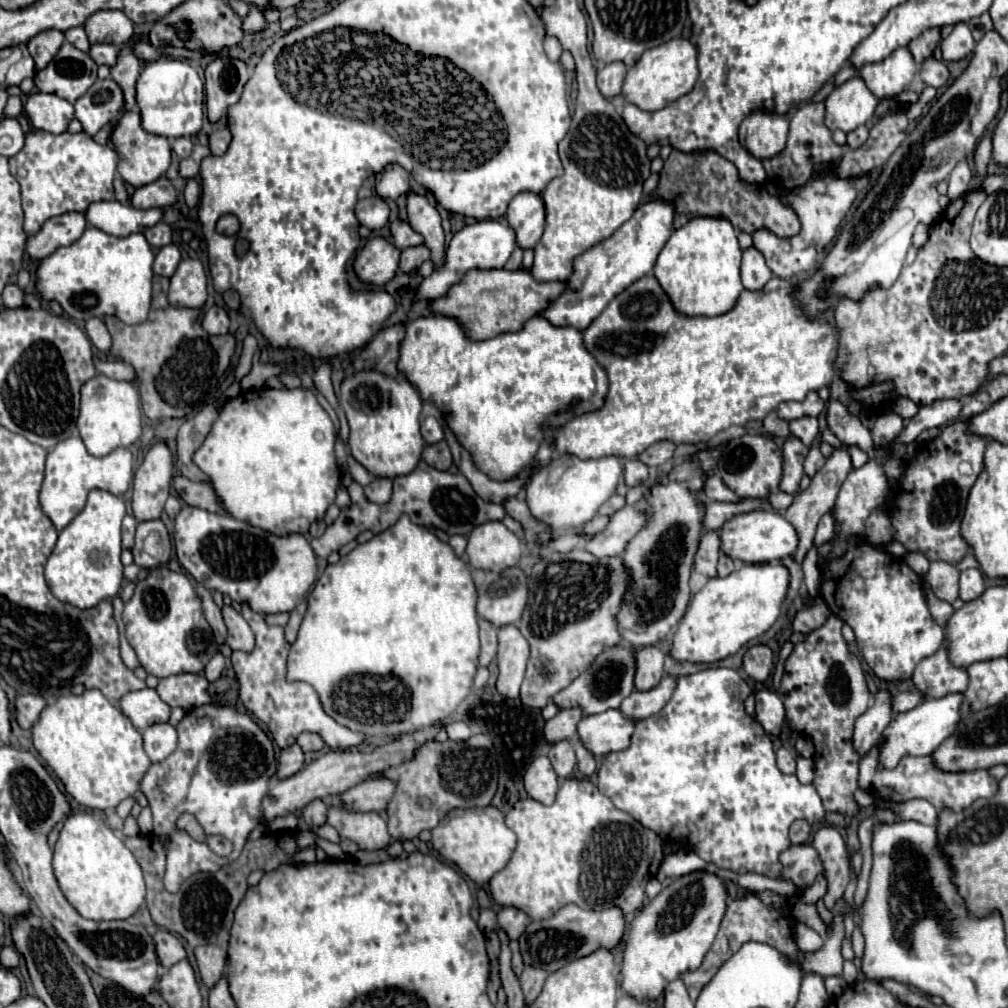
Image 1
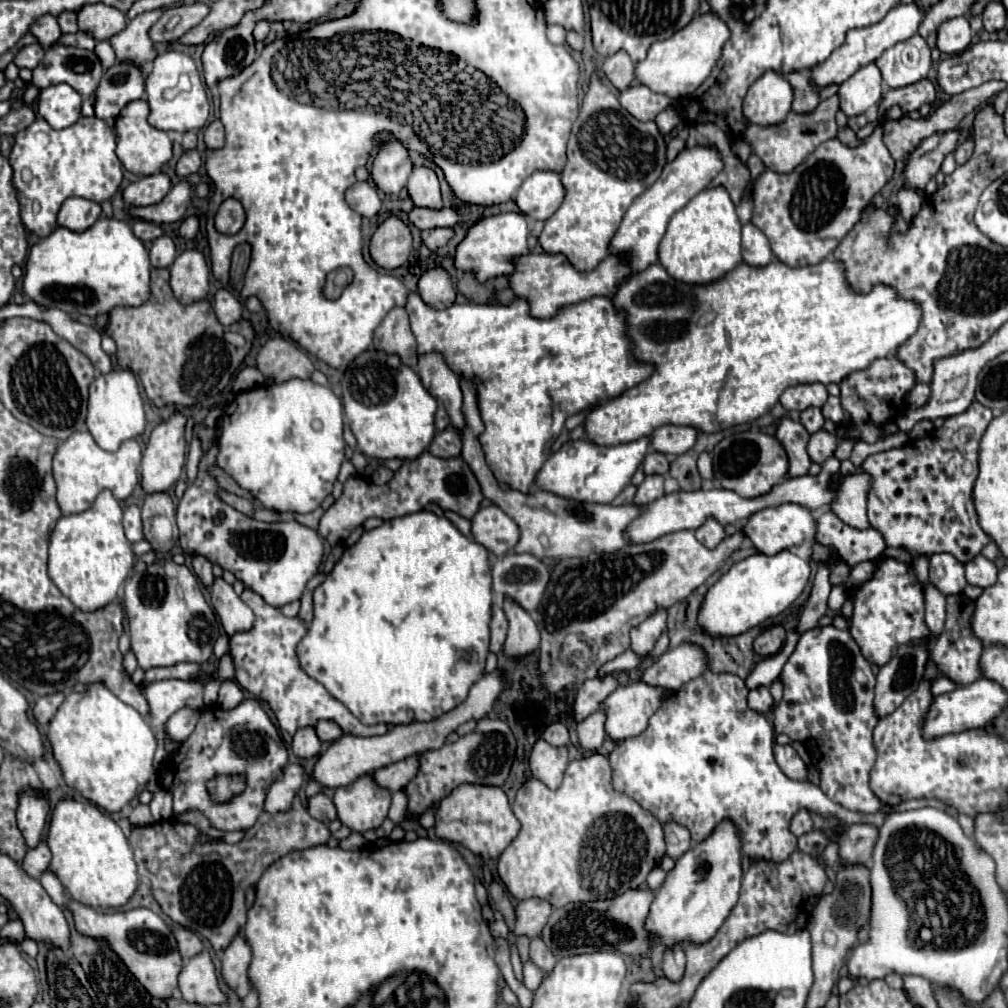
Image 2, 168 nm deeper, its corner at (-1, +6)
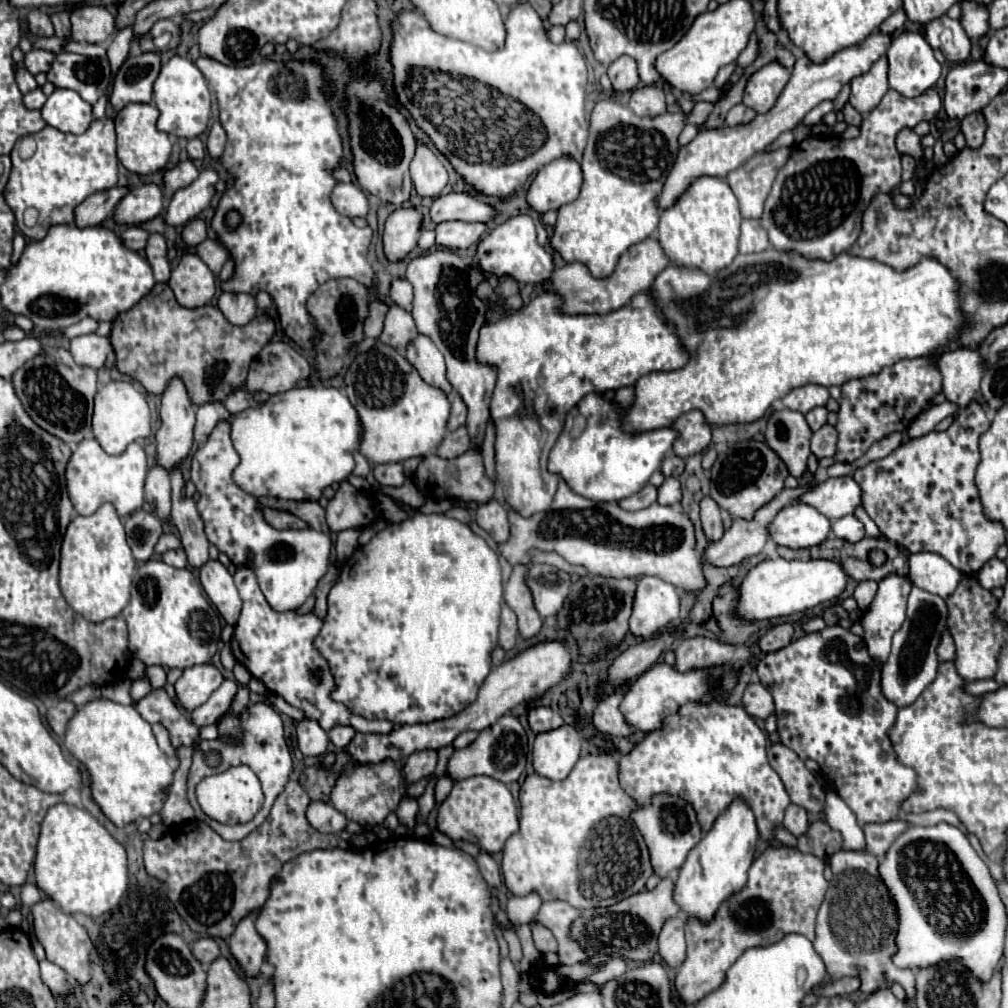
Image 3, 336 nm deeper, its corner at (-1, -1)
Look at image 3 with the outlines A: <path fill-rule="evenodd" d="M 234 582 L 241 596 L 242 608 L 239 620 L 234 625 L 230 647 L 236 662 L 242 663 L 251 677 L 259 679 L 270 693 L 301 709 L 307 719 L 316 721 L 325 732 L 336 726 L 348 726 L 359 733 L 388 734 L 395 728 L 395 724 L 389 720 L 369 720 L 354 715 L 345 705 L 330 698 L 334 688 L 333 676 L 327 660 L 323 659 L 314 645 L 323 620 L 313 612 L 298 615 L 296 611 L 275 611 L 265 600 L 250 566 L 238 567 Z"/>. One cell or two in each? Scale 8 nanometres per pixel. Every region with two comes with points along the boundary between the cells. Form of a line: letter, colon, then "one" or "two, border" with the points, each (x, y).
A: one

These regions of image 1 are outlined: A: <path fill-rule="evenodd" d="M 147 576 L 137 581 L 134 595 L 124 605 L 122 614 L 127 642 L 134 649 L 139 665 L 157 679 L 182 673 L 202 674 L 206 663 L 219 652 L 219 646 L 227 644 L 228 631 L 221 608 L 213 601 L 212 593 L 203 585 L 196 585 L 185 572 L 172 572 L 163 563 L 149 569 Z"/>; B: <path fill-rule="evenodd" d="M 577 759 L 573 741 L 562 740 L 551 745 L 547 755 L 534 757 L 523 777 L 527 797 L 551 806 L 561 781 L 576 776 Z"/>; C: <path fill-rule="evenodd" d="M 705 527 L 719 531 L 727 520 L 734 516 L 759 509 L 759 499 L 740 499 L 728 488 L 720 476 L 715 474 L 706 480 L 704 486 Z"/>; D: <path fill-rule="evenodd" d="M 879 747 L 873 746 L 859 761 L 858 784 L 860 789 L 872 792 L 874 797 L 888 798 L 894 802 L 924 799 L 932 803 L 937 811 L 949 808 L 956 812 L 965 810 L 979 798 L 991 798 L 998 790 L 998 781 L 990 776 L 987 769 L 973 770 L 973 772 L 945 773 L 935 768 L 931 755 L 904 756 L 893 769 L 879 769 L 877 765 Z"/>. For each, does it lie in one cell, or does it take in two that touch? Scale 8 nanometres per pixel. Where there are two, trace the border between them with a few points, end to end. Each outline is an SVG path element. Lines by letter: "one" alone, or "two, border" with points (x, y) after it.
A: two, border (196, 585), (196, 591), (200, 596), (205, 619), (211, 627), (213, 638), (219, 645)
B: two, border (547, 755), (546, 757), (553, 771), (561, 780)
C: two, border (741, 500), (735, 502), (706, 502)
D: one

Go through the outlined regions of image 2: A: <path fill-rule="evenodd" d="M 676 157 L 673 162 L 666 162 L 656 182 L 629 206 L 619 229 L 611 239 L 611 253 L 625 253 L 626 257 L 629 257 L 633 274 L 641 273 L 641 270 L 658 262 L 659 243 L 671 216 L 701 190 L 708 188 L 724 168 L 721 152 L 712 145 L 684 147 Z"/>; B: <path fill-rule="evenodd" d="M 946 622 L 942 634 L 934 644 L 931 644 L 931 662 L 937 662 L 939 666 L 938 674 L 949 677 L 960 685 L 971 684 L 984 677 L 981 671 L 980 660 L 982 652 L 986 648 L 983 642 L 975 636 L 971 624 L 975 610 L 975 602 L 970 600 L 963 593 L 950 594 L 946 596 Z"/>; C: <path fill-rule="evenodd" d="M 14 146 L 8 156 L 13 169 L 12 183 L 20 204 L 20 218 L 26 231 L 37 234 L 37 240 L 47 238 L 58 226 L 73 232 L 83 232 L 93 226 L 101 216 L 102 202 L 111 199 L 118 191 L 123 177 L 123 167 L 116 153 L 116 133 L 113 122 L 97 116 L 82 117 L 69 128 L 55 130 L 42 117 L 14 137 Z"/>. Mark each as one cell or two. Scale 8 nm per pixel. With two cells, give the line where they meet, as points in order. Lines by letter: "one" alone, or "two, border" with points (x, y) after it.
A: one
B: one
C: two, border (100, 204), (86, 197), (71, 196), (58, 209), (56, 217), (58, 225)

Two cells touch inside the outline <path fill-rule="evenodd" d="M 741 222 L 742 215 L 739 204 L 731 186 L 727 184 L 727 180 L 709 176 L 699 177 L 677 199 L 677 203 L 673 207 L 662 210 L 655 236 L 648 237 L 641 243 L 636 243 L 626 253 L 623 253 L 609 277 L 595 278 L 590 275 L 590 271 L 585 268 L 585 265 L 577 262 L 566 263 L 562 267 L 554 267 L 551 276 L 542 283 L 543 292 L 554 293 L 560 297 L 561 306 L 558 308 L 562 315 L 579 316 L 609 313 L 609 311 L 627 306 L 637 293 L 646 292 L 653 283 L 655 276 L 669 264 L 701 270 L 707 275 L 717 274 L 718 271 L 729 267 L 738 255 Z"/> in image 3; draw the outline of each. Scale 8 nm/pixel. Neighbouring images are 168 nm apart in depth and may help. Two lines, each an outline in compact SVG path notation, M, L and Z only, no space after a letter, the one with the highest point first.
M699 177L673 207L662 210L655 237L670 264L713 275L729 267L737 257L741 222L739 204L727 180Z
M652 236L641 243L636 243L626 253L623 253L609 277L592 277L585 265L577 262L554 267L551 276L542 283L543 292L554 293L560 297L561 306L558 308L562 315L606 314L609 311L627 306L637 293L646 292L655 276L669 264L670 261L663 252L659 240Z

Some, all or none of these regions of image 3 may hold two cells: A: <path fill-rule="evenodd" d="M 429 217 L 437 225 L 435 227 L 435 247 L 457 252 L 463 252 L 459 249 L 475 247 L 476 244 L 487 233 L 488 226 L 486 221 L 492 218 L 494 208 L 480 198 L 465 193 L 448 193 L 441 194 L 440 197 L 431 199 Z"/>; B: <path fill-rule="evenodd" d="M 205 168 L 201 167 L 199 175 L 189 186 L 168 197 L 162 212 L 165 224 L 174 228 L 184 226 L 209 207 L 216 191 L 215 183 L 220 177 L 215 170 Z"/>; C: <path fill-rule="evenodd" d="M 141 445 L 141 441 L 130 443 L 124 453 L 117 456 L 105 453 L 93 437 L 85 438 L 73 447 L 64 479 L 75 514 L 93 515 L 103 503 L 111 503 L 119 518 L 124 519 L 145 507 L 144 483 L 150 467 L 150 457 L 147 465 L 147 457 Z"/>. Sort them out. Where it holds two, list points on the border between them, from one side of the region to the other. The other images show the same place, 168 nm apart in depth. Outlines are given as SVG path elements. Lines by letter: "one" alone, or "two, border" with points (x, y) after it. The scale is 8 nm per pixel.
A: two, border (484, 223), (447, 220), (437, 225)
B: one
C: one

